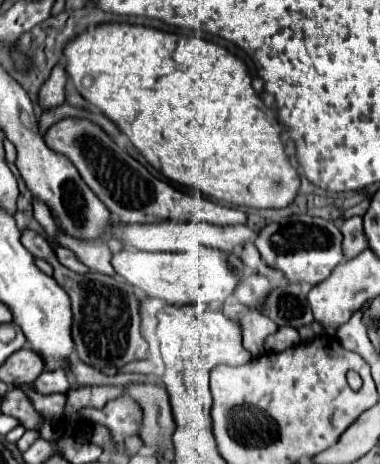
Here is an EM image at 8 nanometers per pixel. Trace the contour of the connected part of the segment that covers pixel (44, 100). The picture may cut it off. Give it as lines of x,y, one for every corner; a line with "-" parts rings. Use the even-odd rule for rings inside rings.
59,63
53,68
49,79
42,85
39,91
38,101
42,111
64,103
66,81
66,72

